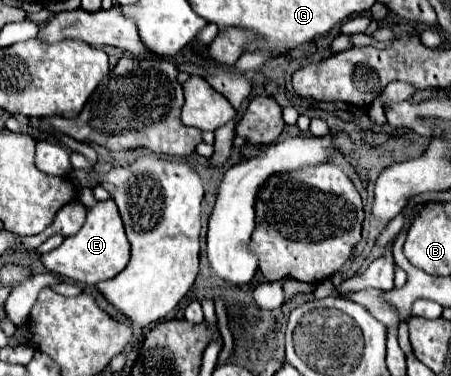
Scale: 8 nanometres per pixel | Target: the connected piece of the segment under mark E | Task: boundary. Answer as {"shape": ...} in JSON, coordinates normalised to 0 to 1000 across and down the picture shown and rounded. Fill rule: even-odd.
{"shape":[[[215,537],[206,553],[197,553],[184,606],[166,628],[144,633],[131,660],[95,676],[91,691],[104,718],[188,755],[215,755],[259,734],[286,702],[286,638],[277,633],[273,590],[255,537]]]}

